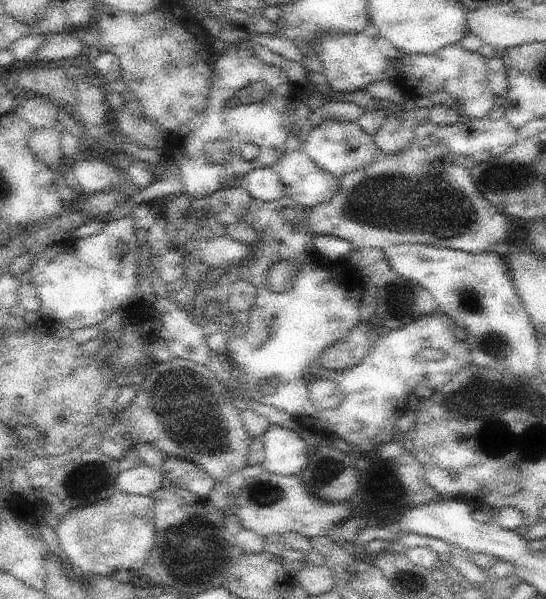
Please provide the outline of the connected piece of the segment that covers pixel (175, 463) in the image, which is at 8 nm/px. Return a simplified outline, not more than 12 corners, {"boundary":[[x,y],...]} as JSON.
{"boundary":[[166,455],[162,470],[172,482],[208,497],[217,483],[203,468]]}

